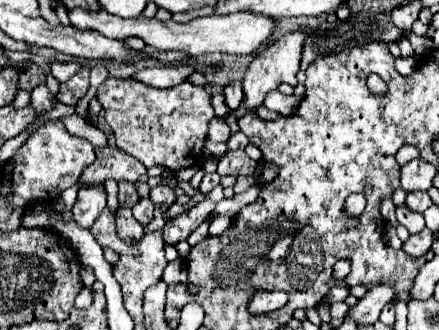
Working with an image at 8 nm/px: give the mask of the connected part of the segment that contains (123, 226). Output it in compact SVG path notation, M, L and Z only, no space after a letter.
M119 208L115 213L116 231L121 239L125 239L127 245L135 245L145 237L145 227L133 219L133 213L129 208Z

